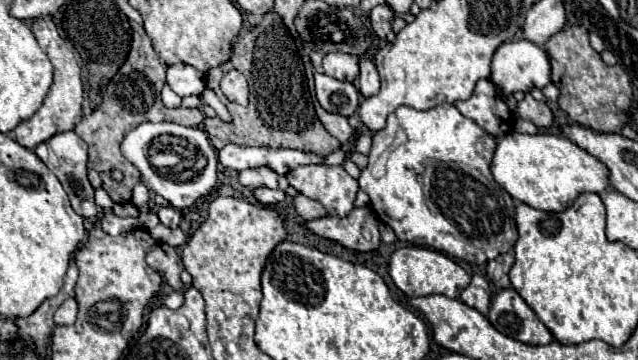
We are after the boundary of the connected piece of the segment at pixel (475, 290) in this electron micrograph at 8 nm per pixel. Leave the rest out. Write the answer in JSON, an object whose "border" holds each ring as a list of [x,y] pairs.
{"border":[[[475,274],[471,278],[471,284],[461,292],[461,300],[467,306],[477,308],[479,312],[487,314],[489,312],[489,304],[491,304],[491,288],[489,288],[489,282],[481,274]]]}

